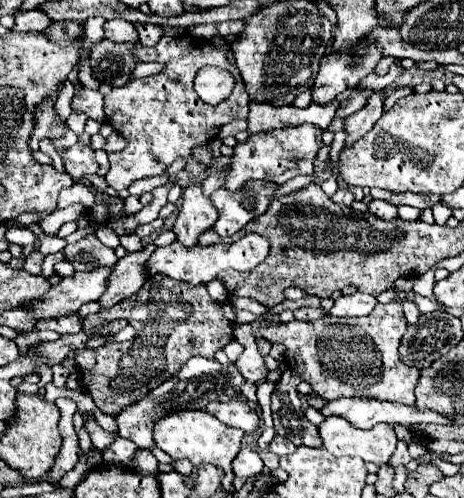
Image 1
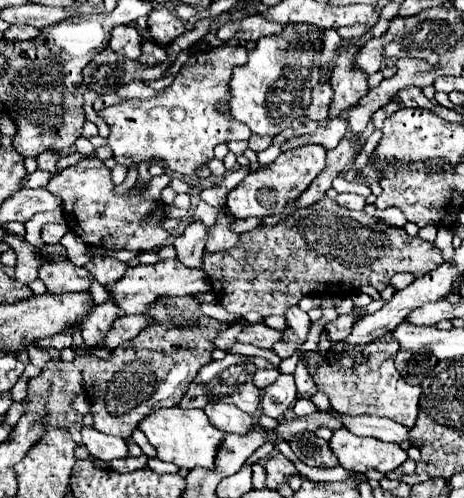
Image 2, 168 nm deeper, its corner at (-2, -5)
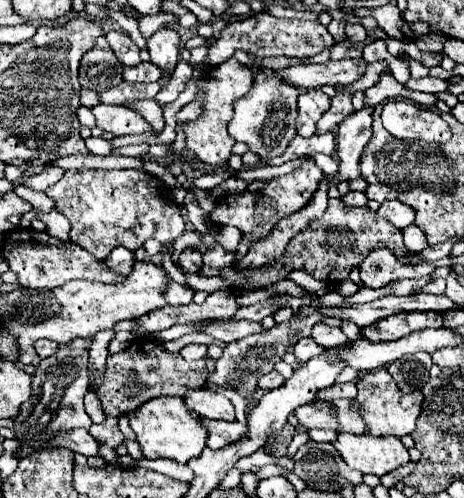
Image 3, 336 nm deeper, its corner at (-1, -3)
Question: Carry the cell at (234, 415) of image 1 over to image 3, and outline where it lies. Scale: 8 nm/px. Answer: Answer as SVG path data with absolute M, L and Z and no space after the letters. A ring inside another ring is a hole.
M204 388L202 390L192 390L192 392L188 392L184 402L186 402L188 408L196 410L204 418L236 422L236 412L234 412L232 402L218 392L210 392L210 390L204 390Z

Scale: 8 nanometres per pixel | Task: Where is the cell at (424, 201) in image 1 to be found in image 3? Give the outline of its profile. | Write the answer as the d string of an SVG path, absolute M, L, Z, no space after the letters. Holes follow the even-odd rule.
M364 106L362 110L352 112L338 126L338 132L336 132L336 154L340 158L340 172L338 172L338 178L328 176L330 184L338 184L342 180L361 177L358 162L360 162L360 154L362 154L364 146L368 144L368 140L372 136L372 130L370 130L372 112L374 112L374 108Z

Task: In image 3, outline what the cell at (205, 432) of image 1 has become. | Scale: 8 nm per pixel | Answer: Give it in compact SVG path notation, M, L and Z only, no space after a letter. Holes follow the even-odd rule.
M172 396L152 398L138 410L130 412L128 418L130 418L130 428L136 432L136 440L142 446L142 454L150 460L170 458L180 464L186 464L190 458L196 458L206 448L208 428L204 426L200 414L184 406L182 398L172 398Z

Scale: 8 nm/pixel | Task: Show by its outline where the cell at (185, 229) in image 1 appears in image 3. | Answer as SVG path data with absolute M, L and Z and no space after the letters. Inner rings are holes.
M188 246L188 248L180 254L180 258L178 258L178 266L180 266L184 272L198 272L198 270L200 270L200 262L202 262L202 254L200 254L196 248L192 248L192 246Z

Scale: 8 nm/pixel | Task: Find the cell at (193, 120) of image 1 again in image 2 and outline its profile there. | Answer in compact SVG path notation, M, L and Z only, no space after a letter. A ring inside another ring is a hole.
M223 44L219 48L211 50L199 50L197 54L191 54L187 64L179 70L173 86L165 88L157 98L151 100L127 100L109 108L99 110L99 116L109 124L111 134L107 138L107 144L113 150L113 158L123 166L141 164L143 160L159 158L165 162L165 168L175 170L183 176L193 176L195 168L201 164L207 164L213 158L213 148L217 144L227 144L231 140L249 140L251 132L245 128L245 124L235 124L235 120L229 120L229 112L219 114L215 110L217 100L229 96L229 80L235 66L241 66L247 62L247 50L243 46L229 46Z

